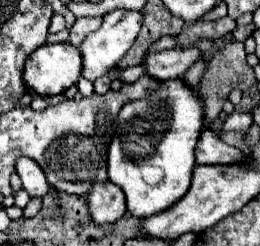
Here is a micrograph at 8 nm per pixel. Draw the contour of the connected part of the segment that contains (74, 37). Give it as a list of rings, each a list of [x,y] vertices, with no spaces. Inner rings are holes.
[[[96,16],[96,18],[76,18],[74,26],[70,28],[68,44],[80,46],[80,40],[84,40],[84,36],[90,34],[90,32],[94,32],[96,28],[100,28],[100,24],[102,24],[100,16]]]

